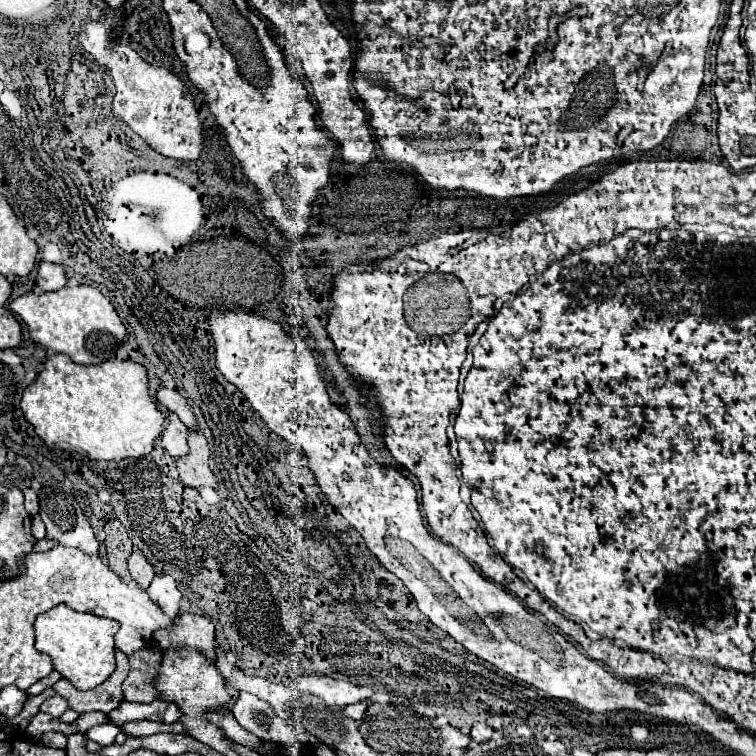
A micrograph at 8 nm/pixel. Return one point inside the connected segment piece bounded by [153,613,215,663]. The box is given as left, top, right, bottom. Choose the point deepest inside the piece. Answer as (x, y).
(189, 629)

